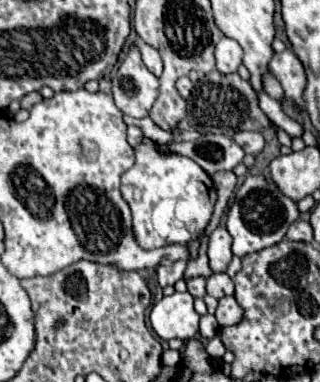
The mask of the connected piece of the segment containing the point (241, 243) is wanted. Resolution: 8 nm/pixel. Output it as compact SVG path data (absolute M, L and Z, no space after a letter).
M262 174L246 176L244 182L234 192L234 204L230 206L228 218L226 218L226 228L234 238L232 252L242 258L246 254L278 244L286 236L288 226L298 218L300 218L300 212L296 202L284 196L272 180L264 178Z

